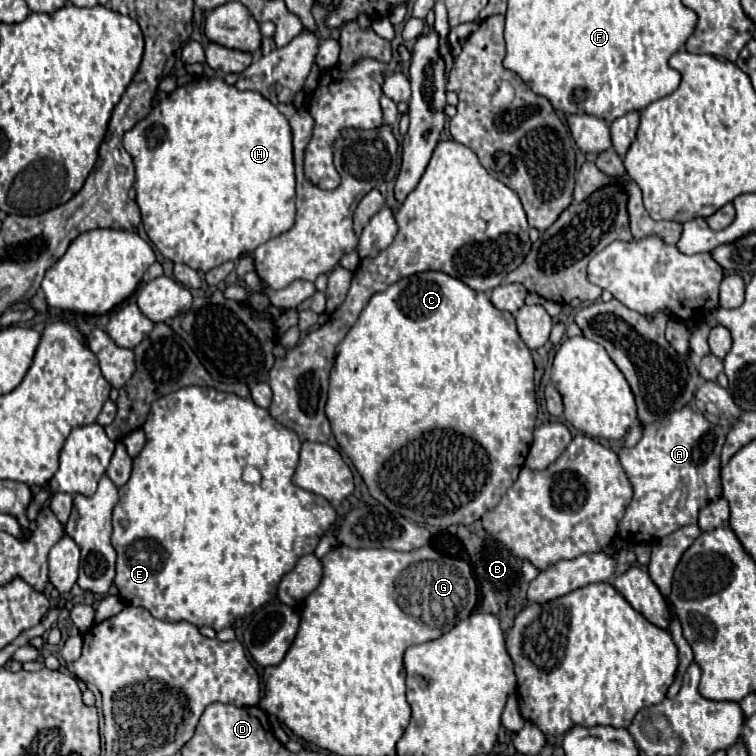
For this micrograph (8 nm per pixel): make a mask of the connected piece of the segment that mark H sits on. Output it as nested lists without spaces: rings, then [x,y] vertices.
[[[200,78],[188,86],[180,86],[174,92],[170,92],[166,98],[162,98],[144,120],[140,120],[132,130],[124,134],[124,148],[132,156],[134,168],[136,168],[136,182],[134,182],[136,204],[140,206],[140,212],[142,212],[144,230],[148,238],[152,240],[152,244],[158,248],[158,252],[172,262],[182,262],[198,272],[208,272],[216,266],[222,266],[228,260],[240,260],[246,252],[252,254],[256,246],[262,246],[270,238],[276,238],[292,228],[292,222],[296,216],[292,130],[286,116],[260,92],[252,92],[252,90],[240,92],[236,86],[228,86],[222,78]]]

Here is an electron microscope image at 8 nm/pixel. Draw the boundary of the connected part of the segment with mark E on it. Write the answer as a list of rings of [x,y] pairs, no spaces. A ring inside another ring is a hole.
[[[188,386],[178,392],[172,392],[168,396],[162,396],[156,400],[150,408],[148,420],[142,426],[146,432],[146,446],[142,452],[134,458],[134,468],[130,480],[120,488],[120,500],[114,506],[112,513],[112,546],[118,552],[116,560],[116,578],[114,584],[126,604],[132,606],[142,606],[146,608],[154,618],[166,620],[166,622],[190,622],[194,626],[210,626],[216,632],[222,628],[232,626],[238,618],[250,616],[256,608],[262,604],[270,602],[276,596],[276,586],[280,584],[282,576],[296,566],[298,558],[310,554],[316,550],[320,538],[324,532],[336,522],[336,512],[330,506],[330,502],[318,494],[312,494],[304,488],[298,488],[292,484],[292,476],[298,464],[298,454],[300,454],[300,440],[298,436],[276,422],[268,410],[256,406],[252,398],[240,398],[236,394],[228,392],[216,392],[214,388],[200,388],[200,386]],[[246,464],[252,464],[260,470],[262,474],[262,484],[260,486],[250,486],[242,482],[240,474]]]

